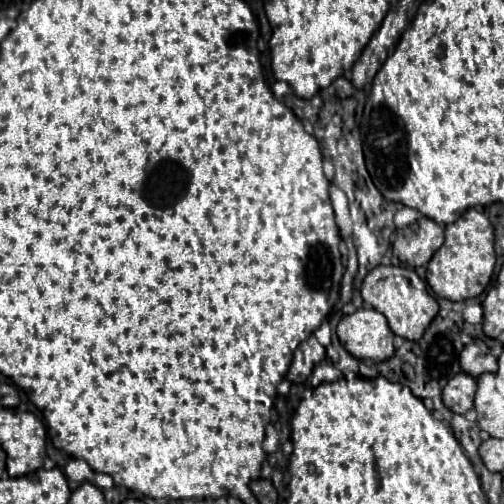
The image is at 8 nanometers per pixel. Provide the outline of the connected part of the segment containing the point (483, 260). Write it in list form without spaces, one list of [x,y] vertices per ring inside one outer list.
[[[468,209],[460,219],[446,225],[446,241],[428,263],[426,281],[438,297],[450,301],[464,301],[484,293],[494,273],[494,229],[486,215]]]

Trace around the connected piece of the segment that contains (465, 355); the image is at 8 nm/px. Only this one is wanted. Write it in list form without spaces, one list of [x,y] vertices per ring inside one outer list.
[[[474,339],[470,345],[464,347],[464,351],[460,353],[460,365],[472,377],[480,377],[482,373],[494,373],[498,369],[496,357],[490,353],[488,345],[482,339]]]

